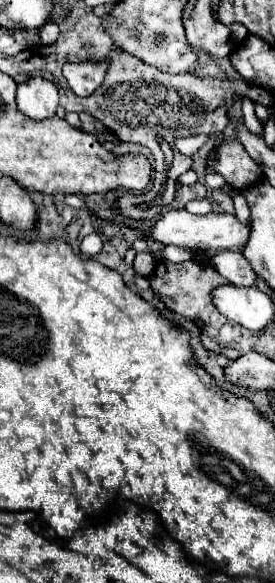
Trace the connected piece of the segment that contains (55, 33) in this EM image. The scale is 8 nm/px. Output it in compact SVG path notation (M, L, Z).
M49 21L47 25L43 25L43 29L41 29L41 43L43 45L55 43L57 37L59 37L59 27L57 27L55 21Z

